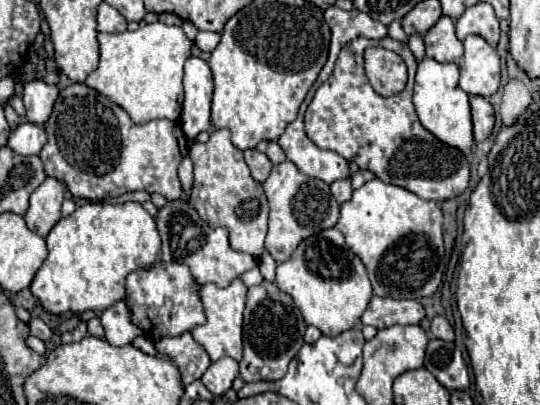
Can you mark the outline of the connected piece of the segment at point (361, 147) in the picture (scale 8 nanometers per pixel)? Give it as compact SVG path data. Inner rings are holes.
M389 36L381 40L355 38L347 42L335 62L333 74L319 86L305 112L305 132L315 146L333 150L347 162L355 162L359 168L371 170L385 184L401 186L425 200L443 202L465 192L469 186L471 164L461 150L443 144L421 126L412 102L415 70L417 60L405 42ZM367 46L383 46L405 60L409 70L405 90L385 98L371 88L363 68L363 50Z

